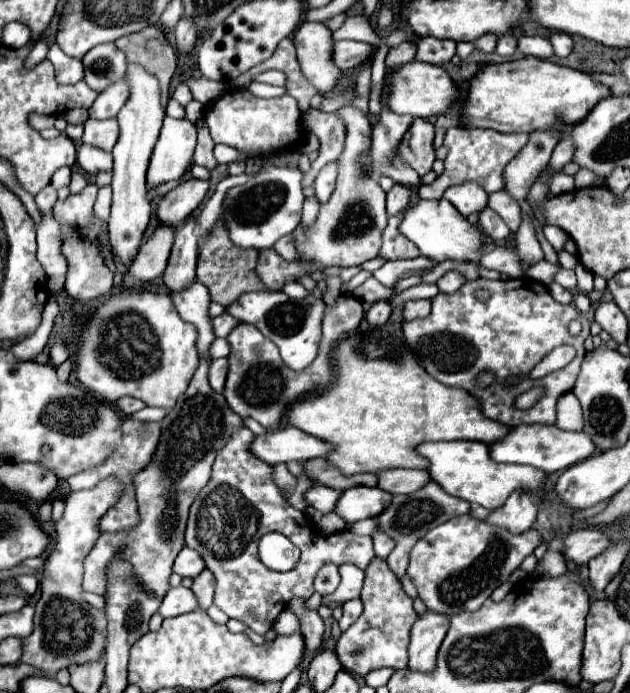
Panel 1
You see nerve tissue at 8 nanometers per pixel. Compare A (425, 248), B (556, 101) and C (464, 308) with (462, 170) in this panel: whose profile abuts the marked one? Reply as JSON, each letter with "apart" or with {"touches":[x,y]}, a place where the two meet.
{"A":{"touches":[431,199]},"B":{"touches":[496,130]},"C":"apart"}

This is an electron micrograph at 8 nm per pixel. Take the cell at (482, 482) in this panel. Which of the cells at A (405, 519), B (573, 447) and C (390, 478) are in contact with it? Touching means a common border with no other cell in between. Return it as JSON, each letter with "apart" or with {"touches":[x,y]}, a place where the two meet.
{"A":{"touches":[450,494]},"B":{"touches":[514,463]},"C":{"touches":[429,474]}}

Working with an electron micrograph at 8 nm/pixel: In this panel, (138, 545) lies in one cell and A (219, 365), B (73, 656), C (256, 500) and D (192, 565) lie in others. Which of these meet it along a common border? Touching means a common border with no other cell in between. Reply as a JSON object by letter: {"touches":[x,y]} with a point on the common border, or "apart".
{"A":{"touches":[208,382]},"B":{"touches":[82,562]},"C":{"touches":[212,465]},"D":{"touches":[175,557]}}

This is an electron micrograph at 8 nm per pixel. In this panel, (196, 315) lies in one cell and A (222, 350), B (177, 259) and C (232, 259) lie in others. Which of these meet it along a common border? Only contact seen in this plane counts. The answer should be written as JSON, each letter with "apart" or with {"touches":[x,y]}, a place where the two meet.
{"A":{"touches":[210,346]},"B":{"touches":[183,287]},"C":{"touches":[206,287]}}

